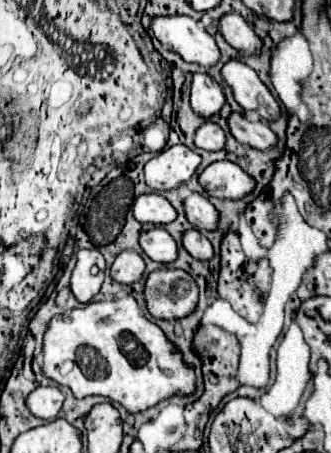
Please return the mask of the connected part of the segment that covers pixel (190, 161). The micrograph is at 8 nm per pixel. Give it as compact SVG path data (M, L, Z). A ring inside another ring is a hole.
M173 145L161 151L145 165L145 183L155 191L177 189L201 165L201 157L185 145Z

